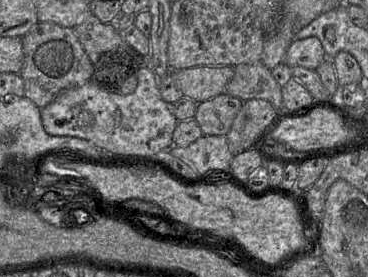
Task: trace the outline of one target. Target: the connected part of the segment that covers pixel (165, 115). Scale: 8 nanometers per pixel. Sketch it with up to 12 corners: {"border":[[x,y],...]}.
{"border":[[145,63],[133,93],[92,80],[40,108],[44,130],[165,157],[179,121]]}

